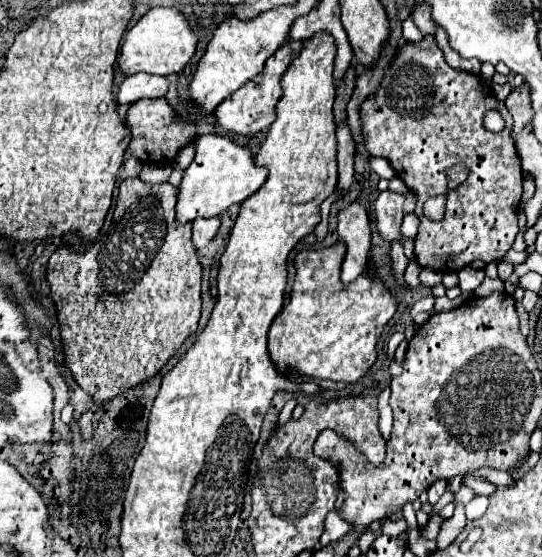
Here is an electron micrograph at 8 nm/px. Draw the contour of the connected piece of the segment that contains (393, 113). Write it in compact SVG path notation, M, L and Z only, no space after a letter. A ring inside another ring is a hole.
M422 38L418 44L408 42L398 50L394 62L386 66L376 96L368 98L360 106L360 120L364 128L366 150L372 156L388 158L396 176L402 178L418 198L414 214L420 218L420 228L414 240L414 256L422 268L430 268L436 272L458 272L476 260L482 260L486 264L492 260L502 260L506 250L512 248L518 234L516 212L522 196L522 166L520 156L514 148L514 140L510 138L512 116L504 108L504 102L496 100L494 94L490 94L482 78L450 68L434 38ZM490 110L498 110L502 114L506 122L504 130L490 132L484 128L484 116ZM460 162L466 164L470 170L468 180L458 188L448 188L446 172L450 166ZM438 194L446 194L446 214L440 222L432 222L424 218L422 204L430 196Z

